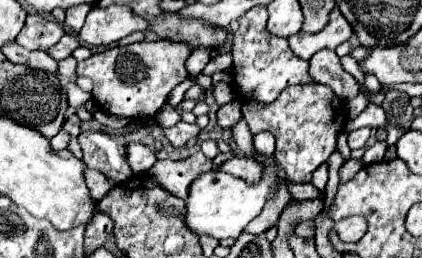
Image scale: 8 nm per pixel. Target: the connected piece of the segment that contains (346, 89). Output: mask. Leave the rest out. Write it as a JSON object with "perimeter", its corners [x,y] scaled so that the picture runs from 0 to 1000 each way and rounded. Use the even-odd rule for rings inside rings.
{"perimeter":[[[761,190],[732,229],[732,291],[746,322],[780,329],[794,368],[820,391],[832,391],[851,364],[851,326],[836,291],[813,275],[803,244],[803,213],[784,190]]]}

